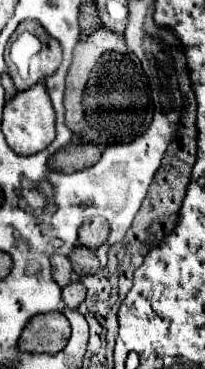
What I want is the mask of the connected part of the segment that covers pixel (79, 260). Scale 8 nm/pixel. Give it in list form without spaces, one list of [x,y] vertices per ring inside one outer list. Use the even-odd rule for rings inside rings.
[[[78,246],[70,252],[70,262],[72,262],[72,268],[78,276],[88,276],[88,274],[96,274],[98,268],[100,268],[100,262],[96,258],[96,252],[94,250],[88,250],[84,246]]]

